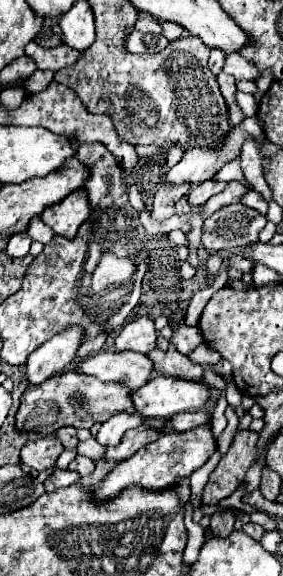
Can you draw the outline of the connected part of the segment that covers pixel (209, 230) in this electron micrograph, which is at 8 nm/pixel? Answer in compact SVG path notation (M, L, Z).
M242 203L222 207L204 221L202 247L206 251L238 249L258 241L258 233L264 229L266 217Z

